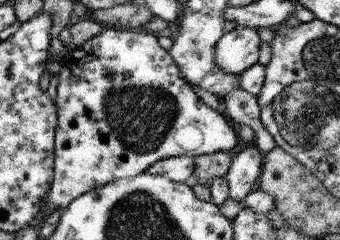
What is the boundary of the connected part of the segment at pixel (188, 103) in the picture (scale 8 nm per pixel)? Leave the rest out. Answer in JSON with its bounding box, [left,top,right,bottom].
[46,27,238,216]

